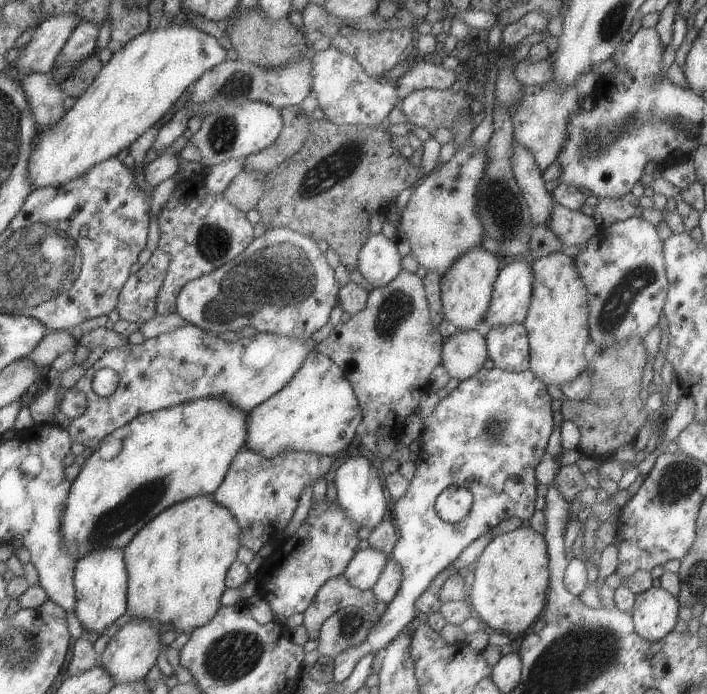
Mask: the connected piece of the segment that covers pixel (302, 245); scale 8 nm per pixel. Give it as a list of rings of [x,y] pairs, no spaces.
[[[273,227],[255,237],[233,260],[186,282],[176,294],[176,313],[185,323],[216,335],[250,326],[259,333],[309,339],[329,320],[329,312],[338,304],[340,287],[333,274],[325,261],[325,253],[312,238],[287,227]]]

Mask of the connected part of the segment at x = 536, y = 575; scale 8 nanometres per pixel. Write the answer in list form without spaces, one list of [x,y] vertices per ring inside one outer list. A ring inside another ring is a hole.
[[[526,527],[494,536],[475,559],[474,579],[467,594],[468,603],[489,630],[521,634],[544,610],[548,579],[548,550],[544,536]]]

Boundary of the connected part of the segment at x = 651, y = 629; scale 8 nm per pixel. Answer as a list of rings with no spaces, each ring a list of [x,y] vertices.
[[[661,586],[636,595],[631,612],[634,631],[648,641],[663,638],[677,622],[678,601]]]

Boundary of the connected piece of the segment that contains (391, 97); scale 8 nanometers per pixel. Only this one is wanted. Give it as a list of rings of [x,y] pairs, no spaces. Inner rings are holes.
[[[332,44],[325,50],[316,51],[310,61],[313,75],[313,97],[318,102],[317,106],[323,111],[327,120],[338,125],[362,124],[362,126],[365,127],[372,127],[377,126],[379,123],[385,123],[387,113],[397,104],[396,82],[384,82],[378,80],[378,78],[370,77],[353,57],[339,53]]]

